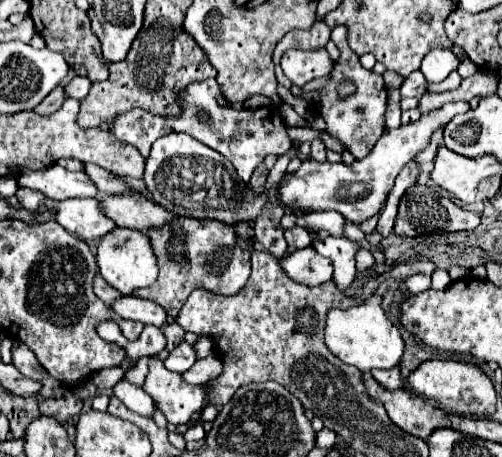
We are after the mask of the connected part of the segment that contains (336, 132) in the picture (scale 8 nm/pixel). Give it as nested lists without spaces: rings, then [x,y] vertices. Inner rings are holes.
[[[335,26],[331,30],[331,40],[337,44],[341,56],[337,58],[329,82],[321,88],[321,100],[317,112],[325,118],[327,122],[327,132],[341,140],[343,146],[349,148],[349,152],[357,159],[363,159],[371,152],[375,142],[379,140],[385,130],[384,120],[387,108],[387,88],[383,84],[383,76],[365,69],[359,60],[359,56],[349,48],[347,44],[347,32],[345,26]],[[343,81],[351,81],[357,92],[351,98],[339,100],[337,98],[337,88]]]

